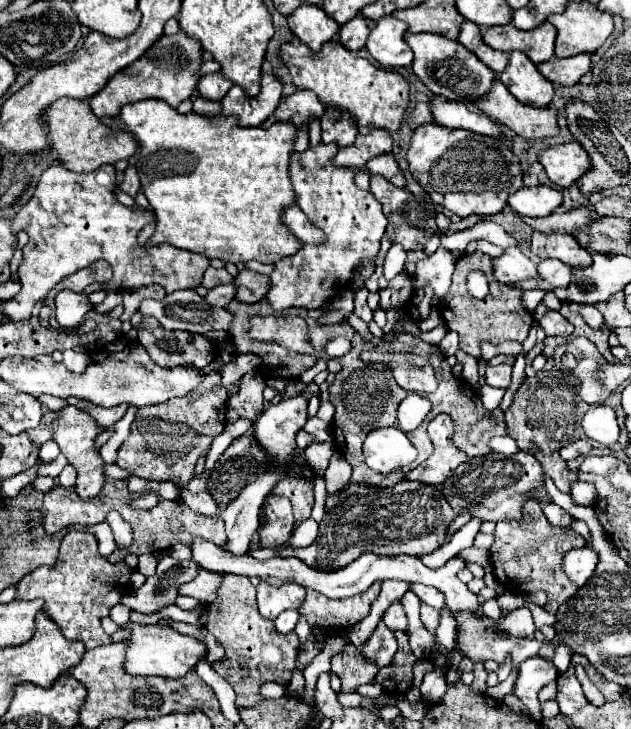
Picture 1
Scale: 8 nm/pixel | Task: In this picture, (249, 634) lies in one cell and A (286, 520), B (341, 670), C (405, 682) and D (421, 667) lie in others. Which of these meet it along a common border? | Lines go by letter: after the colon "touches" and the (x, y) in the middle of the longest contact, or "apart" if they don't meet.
A: apart
B: apart
C: apart
D: apart

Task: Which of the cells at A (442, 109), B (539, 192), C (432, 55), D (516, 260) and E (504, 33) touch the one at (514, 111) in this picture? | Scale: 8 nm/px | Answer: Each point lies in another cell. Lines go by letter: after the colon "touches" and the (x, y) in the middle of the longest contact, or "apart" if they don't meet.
A: touches (491, 118)
B: apart
C: touches (487, 91)
D: apart
E: apart

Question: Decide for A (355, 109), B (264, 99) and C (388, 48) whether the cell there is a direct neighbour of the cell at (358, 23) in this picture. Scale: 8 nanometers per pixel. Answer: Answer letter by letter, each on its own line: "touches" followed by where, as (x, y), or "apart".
A: touches (345, 46)
B: apart
C: touches (368, 34)

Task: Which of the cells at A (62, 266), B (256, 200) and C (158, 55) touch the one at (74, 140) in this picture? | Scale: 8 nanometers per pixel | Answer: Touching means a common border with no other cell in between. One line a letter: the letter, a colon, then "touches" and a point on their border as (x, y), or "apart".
A: touches (80, 172)
B: touches (133, 138)
C: touches (91, 110)

